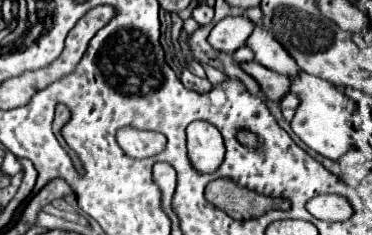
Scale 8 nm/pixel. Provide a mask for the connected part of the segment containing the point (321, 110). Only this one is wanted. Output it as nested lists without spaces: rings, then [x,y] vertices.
[[[310,74],[302,76],[302,80],[292,80],[292,92],[298,92],[302,98],[302,102],[296,110],[296,116],[290,122],[294,134],[308,148],[316,150],[324,158],[338,160],[342,154],[346,154],[354,144],[352,114],[356,112],[356,104],[350,98],[346,98],[342,92],[338,92],[334,84],[324,82],[316,76],[310,76]]]

